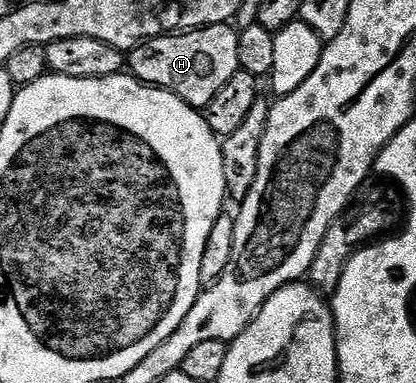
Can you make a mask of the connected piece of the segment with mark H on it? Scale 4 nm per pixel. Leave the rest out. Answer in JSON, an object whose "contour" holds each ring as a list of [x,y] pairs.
{"contour":[[[230,24],[207,25],[204,29],[189,29],[152,37],[130,50],[129,73],[144,85],[169,91],[186,105],[203,111],[213,95],[217,95],[217,91],[221,91],[221,87],[225,87],[225,83],[229,83],[229,79],[240,72],[238,42],[239,34]]]}

